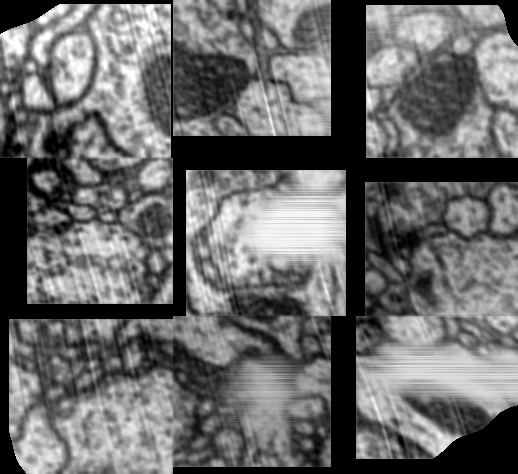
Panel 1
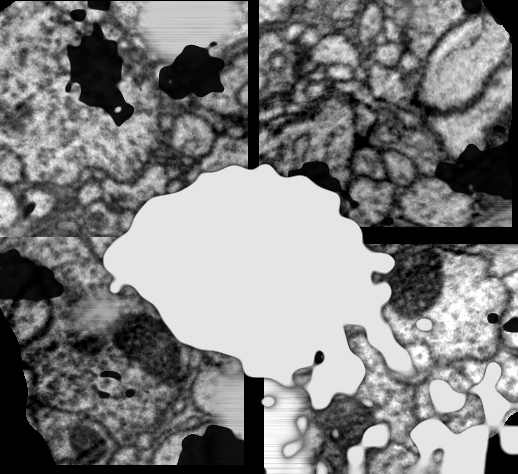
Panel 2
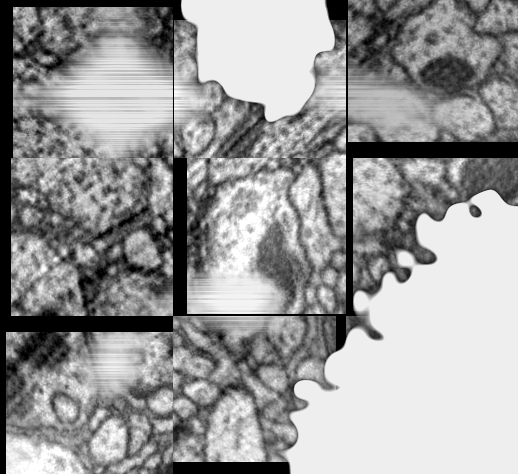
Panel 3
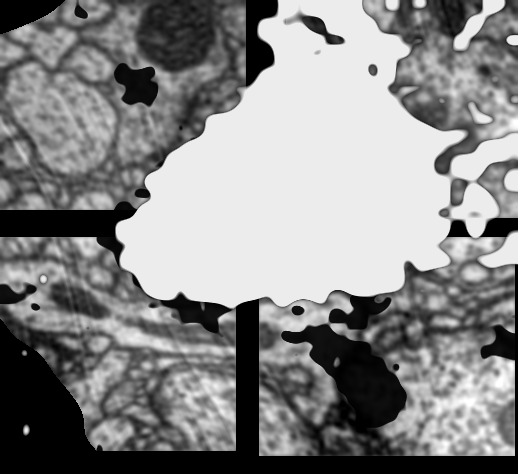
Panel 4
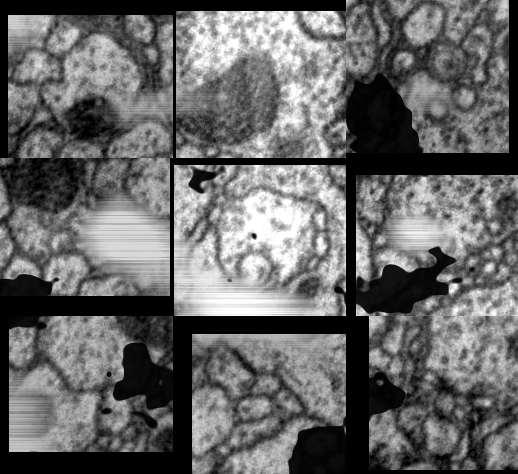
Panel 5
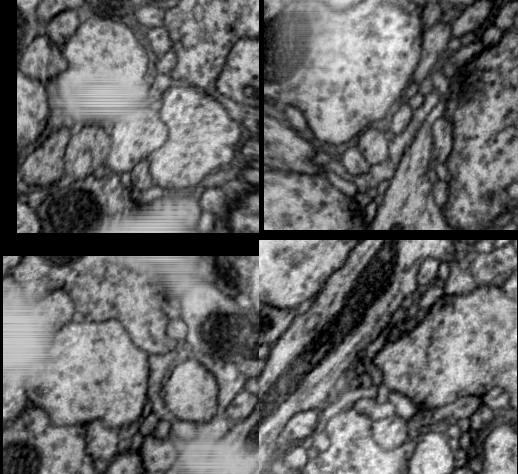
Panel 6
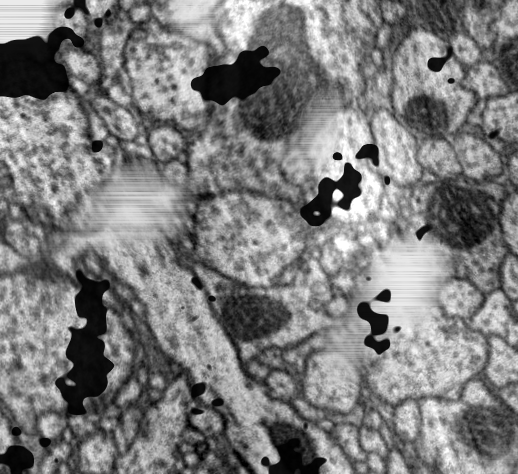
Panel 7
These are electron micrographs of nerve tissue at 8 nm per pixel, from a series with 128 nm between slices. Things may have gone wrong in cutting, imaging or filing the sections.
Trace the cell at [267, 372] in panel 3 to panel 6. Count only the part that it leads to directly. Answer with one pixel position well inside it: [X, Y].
[242, 403]

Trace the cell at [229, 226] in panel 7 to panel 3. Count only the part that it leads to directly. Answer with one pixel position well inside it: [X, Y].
[249, 243]

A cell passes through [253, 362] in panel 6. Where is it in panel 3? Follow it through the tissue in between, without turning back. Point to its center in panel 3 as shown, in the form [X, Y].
[261, 351]

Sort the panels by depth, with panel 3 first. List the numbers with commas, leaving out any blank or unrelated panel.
3, 2, 5, 1, 7, 4, 6

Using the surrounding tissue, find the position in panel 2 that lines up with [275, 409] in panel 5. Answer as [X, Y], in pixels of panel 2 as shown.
[382, 143]

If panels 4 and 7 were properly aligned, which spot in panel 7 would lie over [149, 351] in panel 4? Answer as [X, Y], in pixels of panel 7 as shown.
[171, 371]

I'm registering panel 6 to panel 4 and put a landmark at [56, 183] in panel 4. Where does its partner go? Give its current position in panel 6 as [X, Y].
[143, 424]

